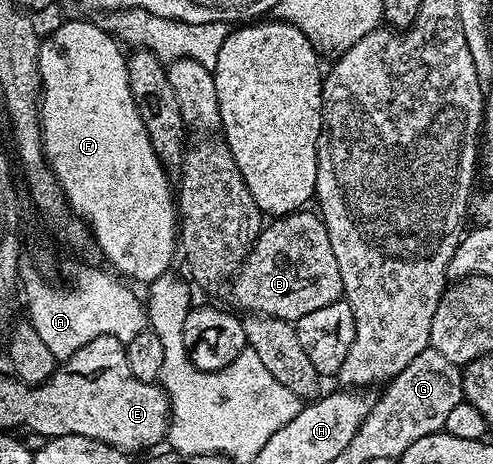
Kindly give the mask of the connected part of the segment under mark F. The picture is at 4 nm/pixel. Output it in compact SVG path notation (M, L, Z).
M67 20L64 22L60 28L55 28L51 33L44 35L42 37L42 44L40 46L40 60L39 60L39 70L40 70L40 82L42 84L42 95L41 95L41 113L42 113L42 126L43 126L43 146L44 154L46 156L47 163L50 169L54 172L56 179L59 181L59 187L63 190L66 195L66 203L69 205L70 211L75 211L77 215L84 216L79 217L85 221L86 227L89 229L90 235L93 237L94 243L99 243L99 248L101 251L107 255L107 260L112 264L110 267L114 269L120 277L128 278L127 276L132 276L135 280L144 280L144 282L150 282L155 280L161 274L165 274L172 267L171 259L174 258L175 252L177 256L177 233L180 231L180 215L177 211L177 196L173 191L173 184L171 188L171 180L169 177L168 169L164 168L163 164L157 158L157 154L153 150L153 146L149 142L149 134L145 130L145 126L141 122L141 114L137 114L137 106L133 102L133 94L129 90L129 74L127 73L127 56L125 55L124 49L121 47L120 41L116 37L112 36L110 32L107 31L106 27L100 26L99 28L95 24L90 24L87 20Z

